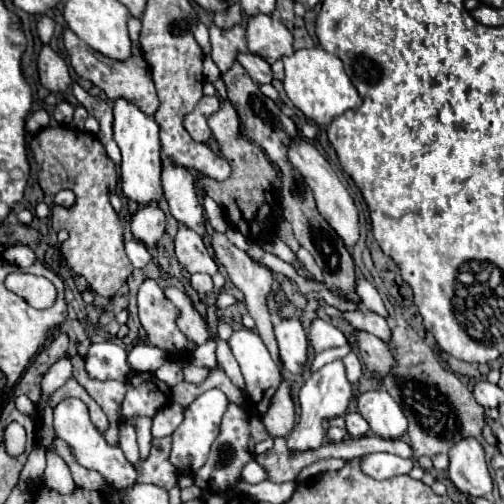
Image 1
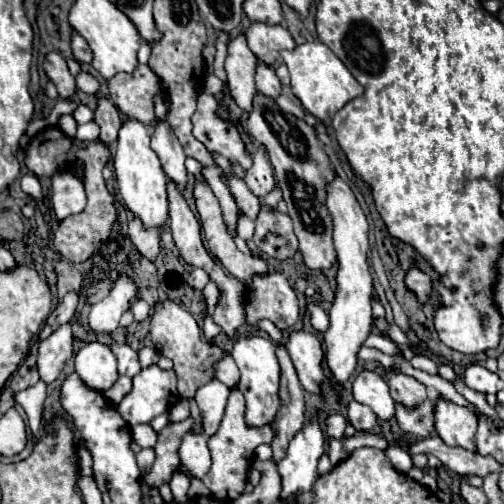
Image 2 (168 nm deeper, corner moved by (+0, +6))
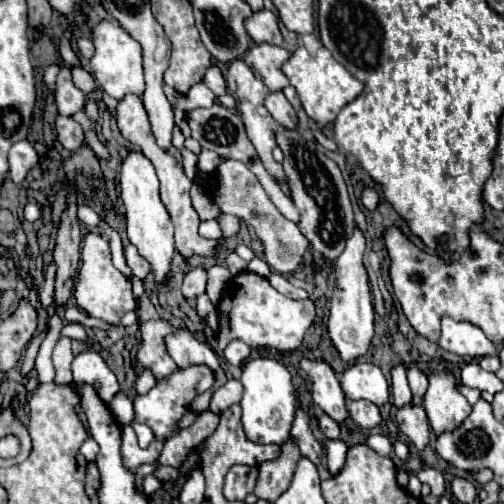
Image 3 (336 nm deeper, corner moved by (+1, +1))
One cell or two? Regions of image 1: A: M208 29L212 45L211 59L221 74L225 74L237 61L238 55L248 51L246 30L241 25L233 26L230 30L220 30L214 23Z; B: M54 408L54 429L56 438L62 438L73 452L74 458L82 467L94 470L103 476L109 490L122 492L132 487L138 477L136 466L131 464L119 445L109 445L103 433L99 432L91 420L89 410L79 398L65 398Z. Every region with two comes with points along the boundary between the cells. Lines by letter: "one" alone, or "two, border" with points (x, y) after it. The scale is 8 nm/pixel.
A: one
B: one

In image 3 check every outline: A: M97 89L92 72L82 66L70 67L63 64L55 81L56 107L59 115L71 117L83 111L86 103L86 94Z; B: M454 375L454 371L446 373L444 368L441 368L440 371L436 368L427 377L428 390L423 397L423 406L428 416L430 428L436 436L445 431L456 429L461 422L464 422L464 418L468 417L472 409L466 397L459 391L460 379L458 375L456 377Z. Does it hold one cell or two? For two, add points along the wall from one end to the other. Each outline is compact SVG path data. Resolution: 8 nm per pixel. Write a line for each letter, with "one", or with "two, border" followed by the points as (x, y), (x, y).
A: two, border (71, 67), (72, 81), (85, 94)
B: one

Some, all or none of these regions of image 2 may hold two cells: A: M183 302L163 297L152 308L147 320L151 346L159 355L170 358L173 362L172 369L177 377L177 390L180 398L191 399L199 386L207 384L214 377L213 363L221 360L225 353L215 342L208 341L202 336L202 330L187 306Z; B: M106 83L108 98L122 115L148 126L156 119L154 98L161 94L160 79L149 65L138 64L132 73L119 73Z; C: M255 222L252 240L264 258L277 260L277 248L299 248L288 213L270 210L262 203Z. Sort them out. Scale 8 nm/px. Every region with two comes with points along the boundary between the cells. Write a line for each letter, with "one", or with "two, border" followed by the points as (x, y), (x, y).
A: one
B: one
C: one

